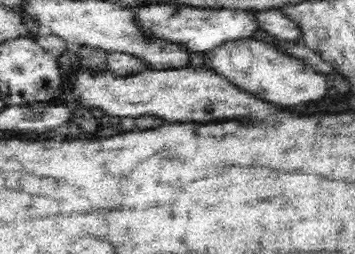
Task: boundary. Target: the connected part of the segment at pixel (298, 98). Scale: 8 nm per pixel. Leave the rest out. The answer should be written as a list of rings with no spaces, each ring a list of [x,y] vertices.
[[[252,37],[234,39],[205,51],[204,64],[206,64],[206,69],[224,76],[240,90],[250,92],[260,100],[266,100],[278,106],[314,102],[314,100],[324,98],[328,92],[333,92],[326,75],[317,73],[310,65],[292,55],[283,53],[282,50],[276,49],[269,43]]]

